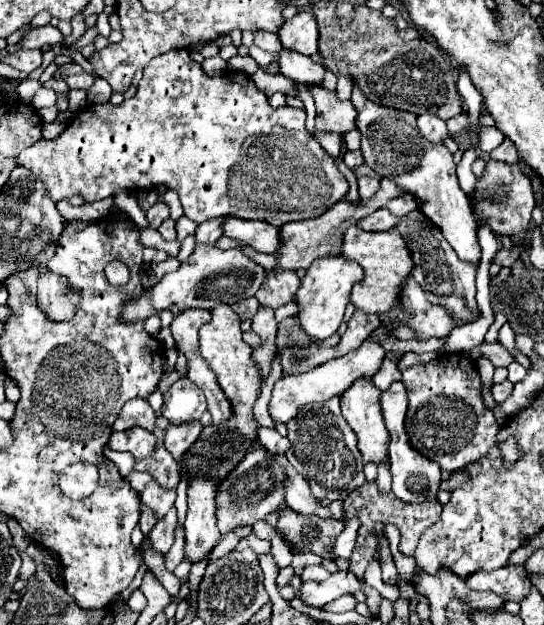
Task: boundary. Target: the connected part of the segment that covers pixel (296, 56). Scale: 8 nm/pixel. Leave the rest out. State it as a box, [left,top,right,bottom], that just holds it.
[279,49,325,85]

